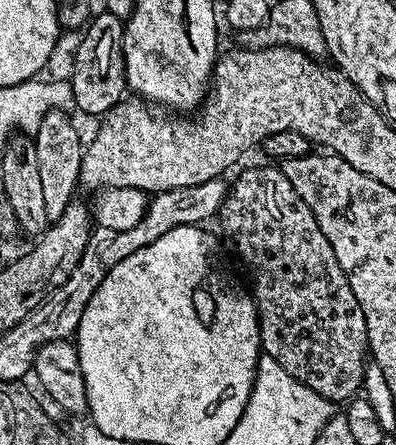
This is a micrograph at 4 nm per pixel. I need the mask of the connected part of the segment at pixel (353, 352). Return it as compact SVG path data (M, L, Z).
M279 167L248 168L236 181L231 181L228 195L224 197L224 205L218 213L219 220L221 230L228 235L229 242L236 247L241 262L248 267L248 272L252 275L250 291L252 299L256 302L256 313L260 323L260 347L263 355L274 358L274 362L278 362L278 366L282 366L282 370L289 372L298 382L310 386L310 390L314 390L314 394L322 394L324 400L347 402L353 399L364 387L364 370L370 360L366 318L362 314L362 306L358 306L358 298L354 298L354 290L350 290L350 282L346 278L342 266L338 266L338 258L334 258L334 250L330 246L326 234L322 234L322 226L318 226L310 206L306 206L306 202L302 202L298 190L294 190L294 186L290 186L290 182Z

